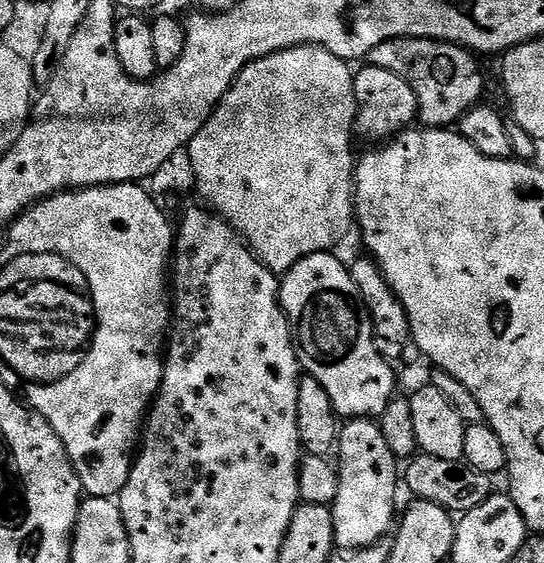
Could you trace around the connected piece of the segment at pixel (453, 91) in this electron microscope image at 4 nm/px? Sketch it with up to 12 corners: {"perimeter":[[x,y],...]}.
{"perimeter":[[397,37],[369,64],[416,91],[418,121],[457,126],[483,100],[479,58],[451,41]]}

